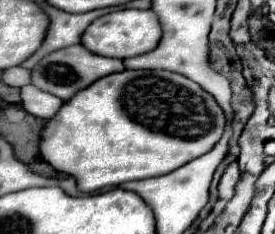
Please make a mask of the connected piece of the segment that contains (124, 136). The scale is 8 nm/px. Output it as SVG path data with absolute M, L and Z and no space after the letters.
M123 70L93 82L89 88L67 100L45 124L39 150L55 170L73 176L79 190L89 194L103 188L117 188L129 180L143 180L173 172L207 154L213 144L219 142L223 130L225 114L221 106L197 82L169 70Z

